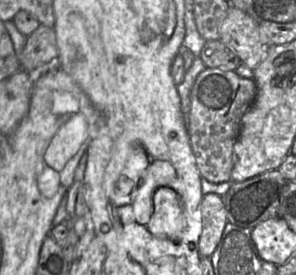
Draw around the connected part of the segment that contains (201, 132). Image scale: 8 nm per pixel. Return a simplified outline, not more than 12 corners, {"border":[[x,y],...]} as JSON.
{"border":[[205,68],[187,128],[201,178],[231,179],[254,79]]}

